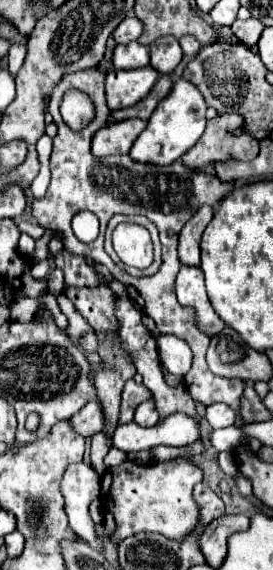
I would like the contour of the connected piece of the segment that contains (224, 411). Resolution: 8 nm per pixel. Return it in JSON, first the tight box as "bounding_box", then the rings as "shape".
{"bounding_box":[206,403,234,429],"shape":[[[212,403],[206,407],[206,421],[212,425],[212,429],[234,425],[234,417],[234,411],[226,403]]]}

